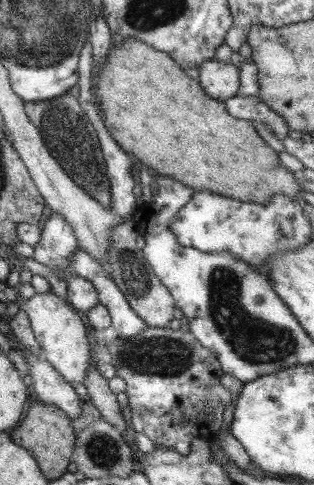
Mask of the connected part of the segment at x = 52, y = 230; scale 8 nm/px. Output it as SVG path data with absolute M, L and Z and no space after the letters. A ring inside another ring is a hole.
M53 212L45 222L41 238L34 246L34 256L31 257L54 270L58 266L66 270L78 246L78 238L72 226L58 212Z

